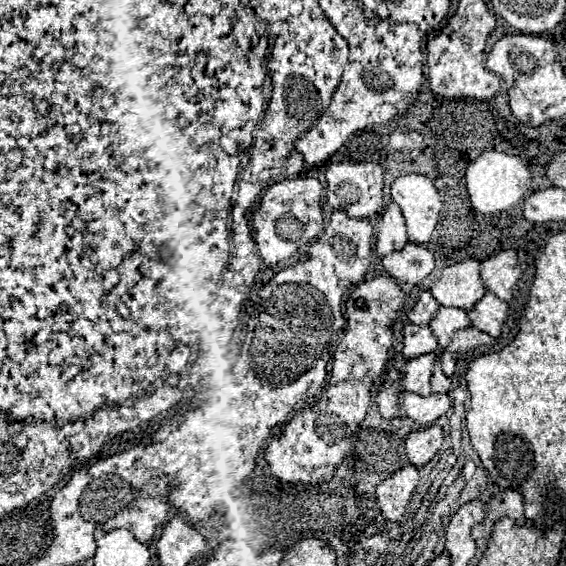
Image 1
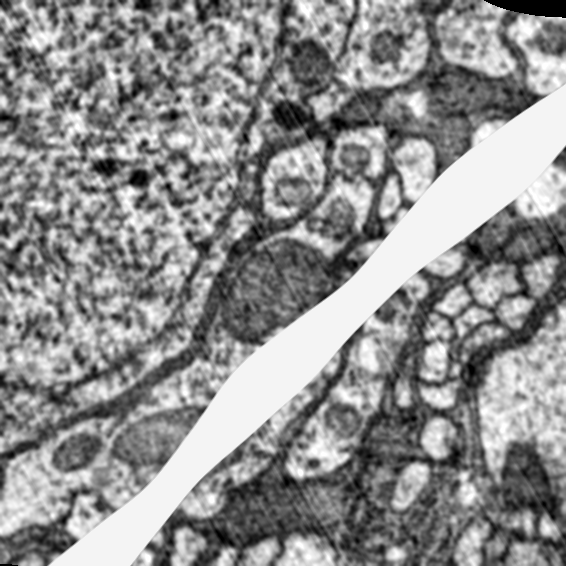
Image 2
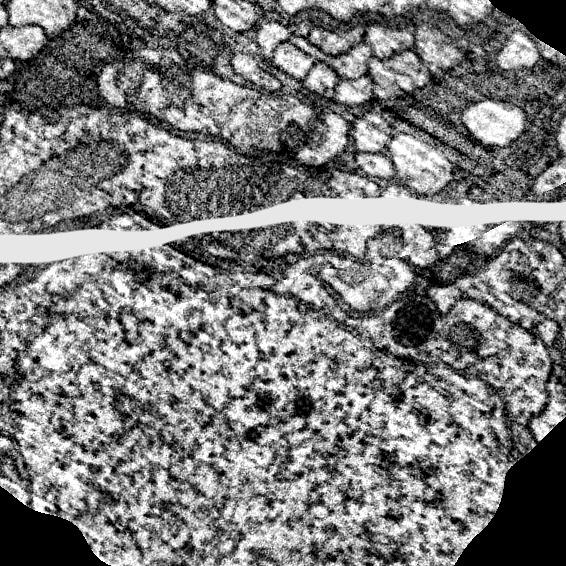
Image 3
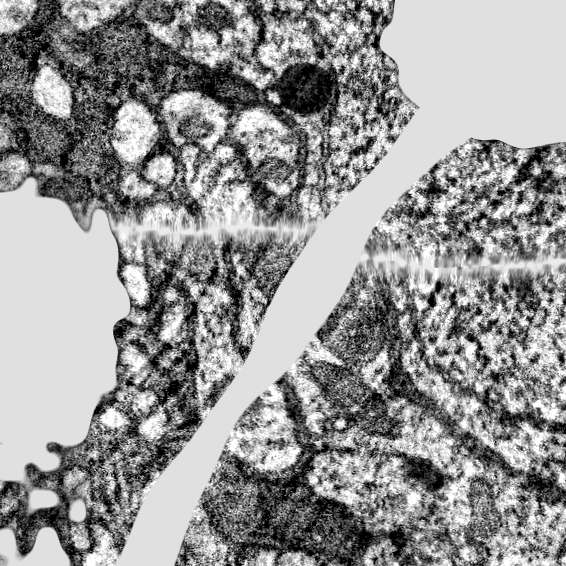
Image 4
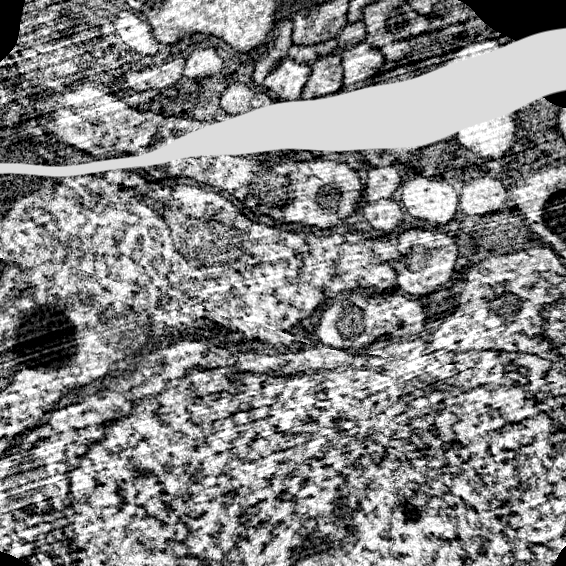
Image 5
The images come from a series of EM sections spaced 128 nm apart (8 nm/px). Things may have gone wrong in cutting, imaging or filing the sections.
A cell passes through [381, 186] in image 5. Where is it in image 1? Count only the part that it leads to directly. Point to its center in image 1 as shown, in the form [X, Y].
[413, 263]

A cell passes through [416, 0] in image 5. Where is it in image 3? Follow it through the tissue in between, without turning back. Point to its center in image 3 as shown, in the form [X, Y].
[438, 54]

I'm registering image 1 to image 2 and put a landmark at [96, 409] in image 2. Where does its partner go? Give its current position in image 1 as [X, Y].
[115, 449]

